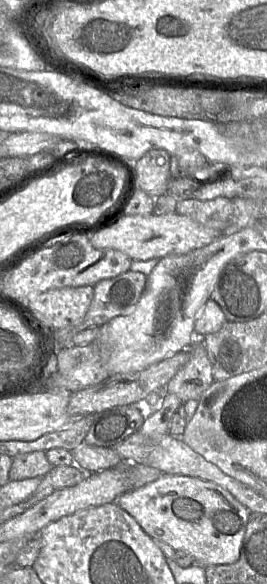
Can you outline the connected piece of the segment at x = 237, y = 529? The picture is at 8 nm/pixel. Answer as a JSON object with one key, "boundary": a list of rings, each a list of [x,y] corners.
{"boundary":[[[162,474],[149,484],[122,493],[115,503],[130,514],[152,539],[164,542],[176,551],[188,552],[194,559],[194,565],[205,568],[232,564],[240,556],[250,511],[228,490],[214,482],[190,476]]]}

